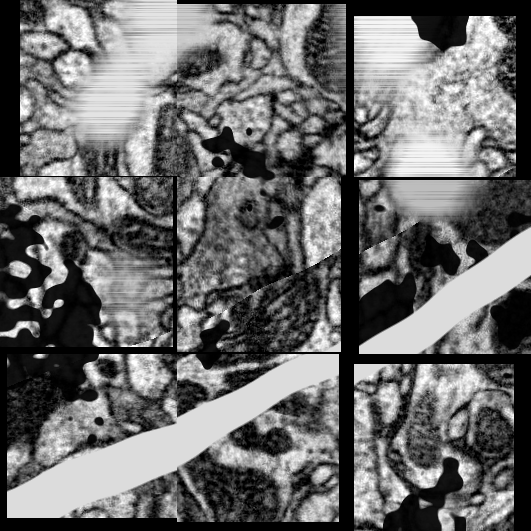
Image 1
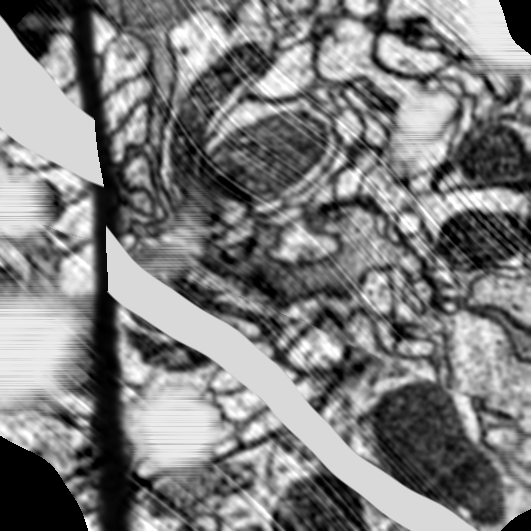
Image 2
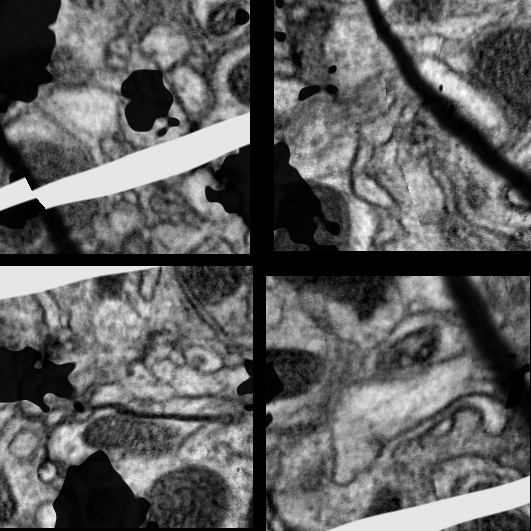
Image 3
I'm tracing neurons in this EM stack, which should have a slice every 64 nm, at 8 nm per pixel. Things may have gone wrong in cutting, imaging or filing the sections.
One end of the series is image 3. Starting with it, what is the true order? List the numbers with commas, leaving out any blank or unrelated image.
3, 2, 1

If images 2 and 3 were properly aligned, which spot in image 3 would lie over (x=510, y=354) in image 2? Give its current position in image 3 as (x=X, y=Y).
(x=447, y=223)

